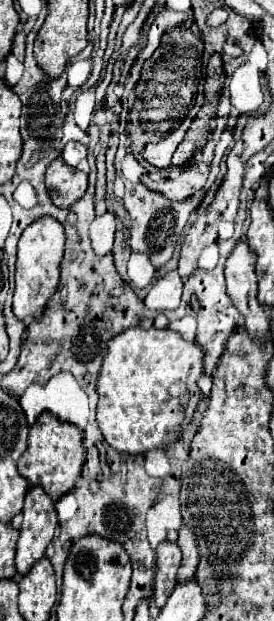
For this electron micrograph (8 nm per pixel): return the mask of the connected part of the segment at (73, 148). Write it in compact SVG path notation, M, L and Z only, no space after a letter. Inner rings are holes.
M69 142L61 154L63 162L67 162L69 166L77 166L85 156L87 156L87 146L83 146L79 142Z

